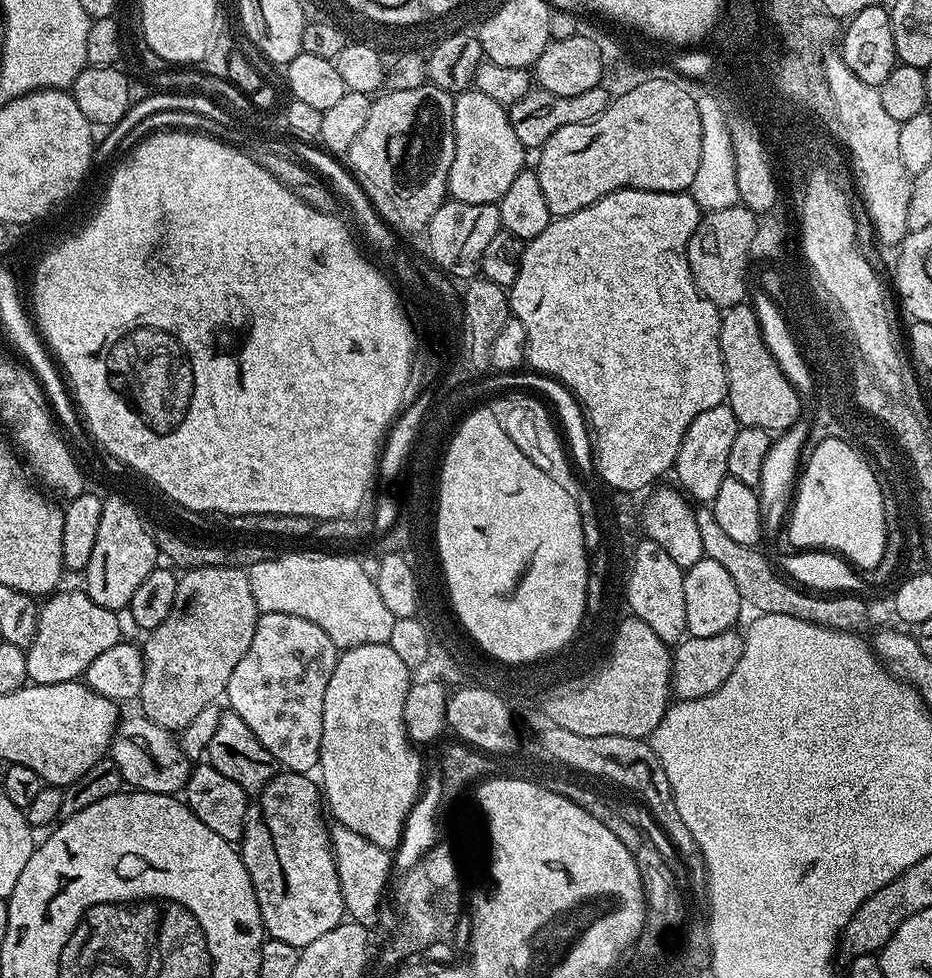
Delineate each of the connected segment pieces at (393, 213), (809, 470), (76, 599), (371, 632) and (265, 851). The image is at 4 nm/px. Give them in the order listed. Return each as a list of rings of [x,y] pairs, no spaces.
[[[436,85],[418,86],[418,90],[384,90],[373,99],[370,114],[358,138],[350,142],[346,167],[372,200],[381,218],[397,234],[423,233],[438,206],[448,196],[450,162],[454,162],[454,96]]]
[[[828,438],[822,442],[812,460],[803,462],[802,482],[794,488],[796,505],[790,508],[786,536],[788,532],[793,549],[827,550],[844,557],[857,569],[869,570],[882,562],[889,521],[886,519],[882,493],[867,465],[864,452],[856,450],[853,456],[847,456],[844,451],[849,451],[849,448],[846,441]]]
[[[57,590],[39,605],[38,630],[26,649],[26,674],[34,684],[57,684],[80,680],[84,672],[110,646],[121,643],[120,620],[115,611],[98,606],[87,591]]]
[[[288,552],[285,556],[269,555],[267,560],[251,564],[247,568],[250,590],[254,590],[254,602],[260,612],[274,614],[298,614],[314,626],[322,626],[336,644],[337,649],[353,648],[359,644],[386,644],[393,633],[396,616],[382,602],[376,582],[364,569],[360,560],[352,556],[335,556],[332,552]]]
[[[277,771],[276,777],[249,803],[244,836],[238,842],[258,898],[265,933],[298,949],[334,930],[346,916],[324,812],[326,816],[321,785],[311,775]]]

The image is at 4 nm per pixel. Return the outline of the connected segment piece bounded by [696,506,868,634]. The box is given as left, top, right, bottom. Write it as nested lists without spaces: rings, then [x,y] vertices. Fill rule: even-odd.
[[[711,507],[696,508],[698,534],[702,537],[702,550],[705,557],[718,562],[730,573],[734,586],[738,586],[738,594],[745,605],[748,604],[760,614],[786,614],[790,618],[809,620],[823,628],[833,628],[835,632],[859,633],[860,627],[868,620],[868,608],[856,594],[813,594],[787,579],[780,580],[781,573],[772,569],[772,564],[756,546],[742,546],[742,542],[734,542],[718,526]]]

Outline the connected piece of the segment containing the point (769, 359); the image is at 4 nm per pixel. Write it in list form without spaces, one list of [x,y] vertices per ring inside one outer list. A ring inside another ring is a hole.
[[[751,303],[723,309],[720,317],[720,349],[728,383],[726,402],[734,410],[738,423],[745,428],[761,428],[773,434],[796,427],[796,420],[801,414],[801,393],[779,368],[774,354],[770,354]]]

